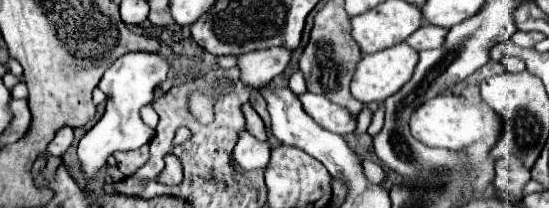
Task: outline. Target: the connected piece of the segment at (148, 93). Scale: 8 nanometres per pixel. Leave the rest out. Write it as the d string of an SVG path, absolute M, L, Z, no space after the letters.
M127 53L105 71L99 89L107 95L107 109L97 125L87 131L87 135L79 141L77 147L81 171L87 179L95 179L97 173L107 165L107 157L115 151L137 149L153 139L155 133L141 121L139 111L153 101L155 87L167 79L167 71L169 63L159 53Z

